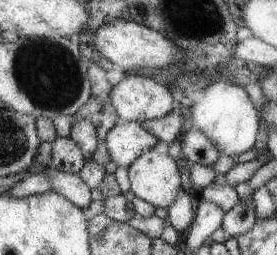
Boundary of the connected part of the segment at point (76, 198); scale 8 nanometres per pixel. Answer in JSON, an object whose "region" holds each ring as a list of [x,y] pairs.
{"region":[[[53,168],[43,170],[51,180],[51,191],[61,194],[65,199],[77,208],[83,209],[89,206],[91,197],[89,197],[90,188],[73,173],[64,173]]]}

